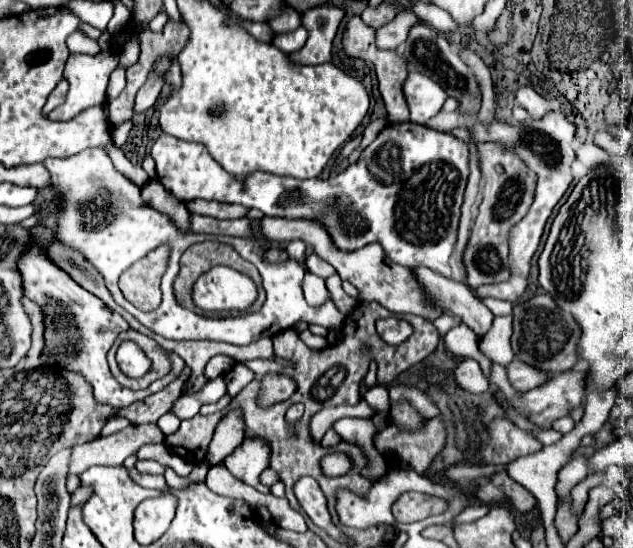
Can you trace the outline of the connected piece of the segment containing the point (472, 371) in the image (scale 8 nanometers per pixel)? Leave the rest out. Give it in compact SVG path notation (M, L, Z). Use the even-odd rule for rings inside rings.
M471 358L463 360L463 362L455 368L455 380L457 380L457 384L459 384L463 390L467 390L467 392L471 392L471 394L479 394L479 392L485 392L485 390L489 388L487 376L483 374L479 362L477 362L477 360L471 360Z

